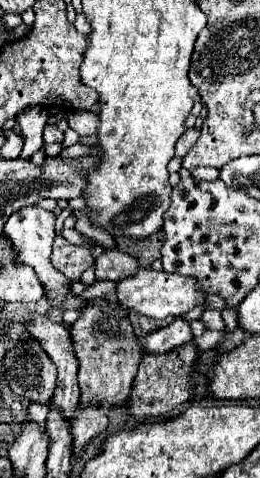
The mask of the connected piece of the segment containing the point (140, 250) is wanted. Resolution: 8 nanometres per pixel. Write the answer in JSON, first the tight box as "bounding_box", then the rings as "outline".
{"bounding_box":[116,230,164,268],"outline":[[[158,230],[156,234],[152,234],[148,238],[140,238],[140,240],[134,240],[134,238],[128,238],[128,236],[116,236],[120,250],[136,256],[140,260],[142,268],[148,268],[156,258],[160,258],[162,240],[164,240],[162,230]]]}

